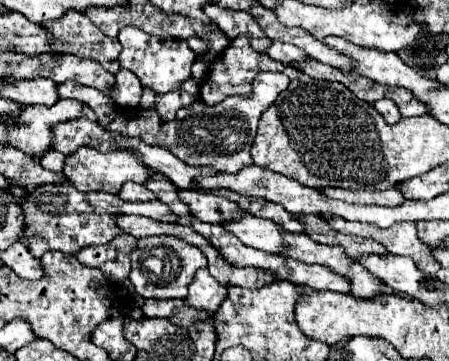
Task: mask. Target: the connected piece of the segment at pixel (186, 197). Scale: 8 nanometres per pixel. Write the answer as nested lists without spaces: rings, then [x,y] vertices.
[[[178,191],[178,195],[180,195],[180,201],[188,205],[190,213],[200,221],[222,223],[242,213],[238,205],[234,205],[232,201],[206,191]]]

